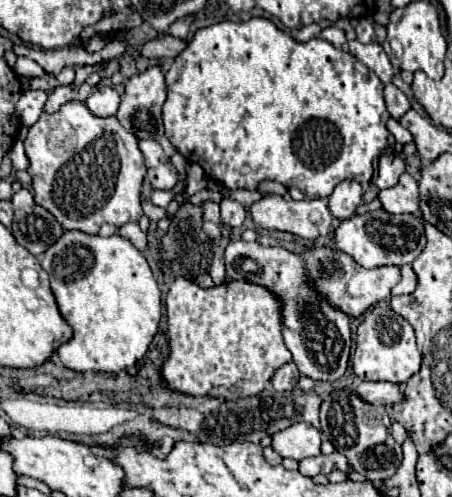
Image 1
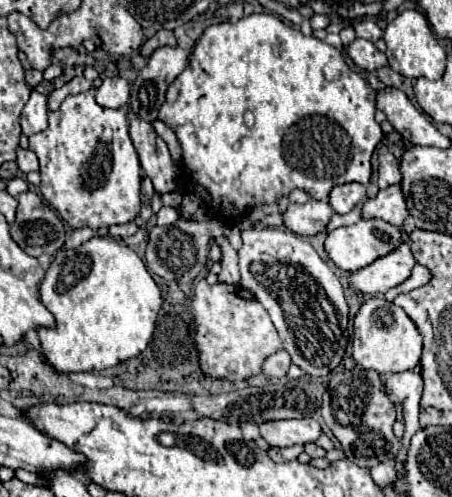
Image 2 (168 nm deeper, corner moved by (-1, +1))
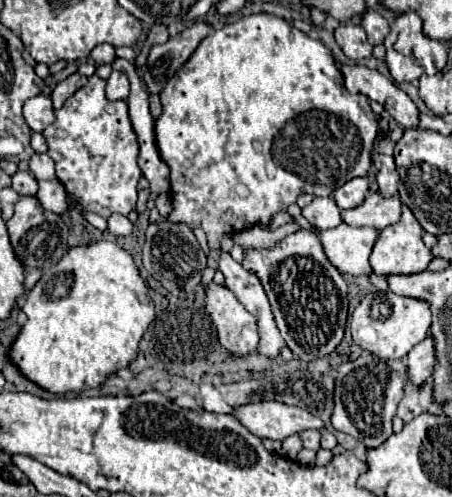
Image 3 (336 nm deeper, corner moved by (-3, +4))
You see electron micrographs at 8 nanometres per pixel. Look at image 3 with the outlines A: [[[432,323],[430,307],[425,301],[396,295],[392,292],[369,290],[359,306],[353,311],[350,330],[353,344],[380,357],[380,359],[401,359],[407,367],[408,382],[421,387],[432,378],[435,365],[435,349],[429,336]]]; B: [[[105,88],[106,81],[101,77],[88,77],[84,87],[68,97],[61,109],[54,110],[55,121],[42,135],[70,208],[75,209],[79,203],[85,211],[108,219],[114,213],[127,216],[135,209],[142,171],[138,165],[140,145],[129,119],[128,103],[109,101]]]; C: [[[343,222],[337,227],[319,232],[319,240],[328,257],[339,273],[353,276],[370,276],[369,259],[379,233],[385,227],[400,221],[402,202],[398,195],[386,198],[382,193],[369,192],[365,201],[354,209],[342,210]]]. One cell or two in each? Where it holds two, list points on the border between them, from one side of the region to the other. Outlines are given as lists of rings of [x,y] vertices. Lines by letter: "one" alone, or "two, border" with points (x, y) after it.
A: two, border (428, 335), (415, 346), (404, 359)
B: one
C: two, border (343, 222), (351, 226), (374, 226), (380, 231)

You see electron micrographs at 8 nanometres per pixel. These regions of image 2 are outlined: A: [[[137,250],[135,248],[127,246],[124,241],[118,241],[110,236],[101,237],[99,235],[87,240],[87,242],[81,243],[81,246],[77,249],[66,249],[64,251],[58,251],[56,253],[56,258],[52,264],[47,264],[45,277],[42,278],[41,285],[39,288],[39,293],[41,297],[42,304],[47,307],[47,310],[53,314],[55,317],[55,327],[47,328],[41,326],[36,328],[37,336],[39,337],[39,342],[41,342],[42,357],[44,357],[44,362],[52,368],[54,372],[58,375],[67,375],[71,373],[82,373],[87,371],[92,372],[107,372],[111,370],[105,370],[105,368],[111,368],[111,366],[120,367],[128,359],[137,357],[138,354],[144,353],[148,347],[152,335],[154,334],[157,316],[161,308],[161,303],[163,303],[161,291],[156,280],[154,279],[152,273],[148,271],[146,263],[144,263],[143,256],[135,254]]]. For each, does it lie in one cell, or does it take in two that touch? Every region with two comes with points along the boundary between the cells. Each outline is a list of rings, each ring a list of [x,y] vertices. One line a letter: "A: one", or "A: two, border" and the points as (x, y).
A: one

